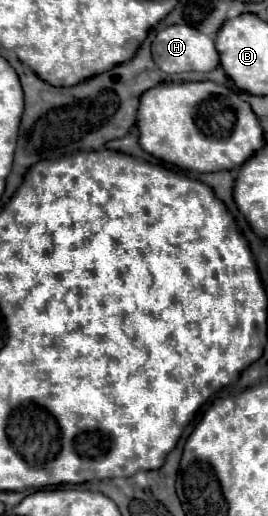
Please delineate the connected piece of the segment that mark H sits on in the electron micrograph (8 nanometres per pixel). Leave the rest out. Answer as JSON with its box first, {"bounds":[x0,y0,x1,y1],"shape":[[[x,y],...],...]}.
{"bounds":[152,24,220,72],"shape":[[[186,24],[166,26],[152,40],[152,58],[162,72],[210,72],[220,60],[214,40]]]}

